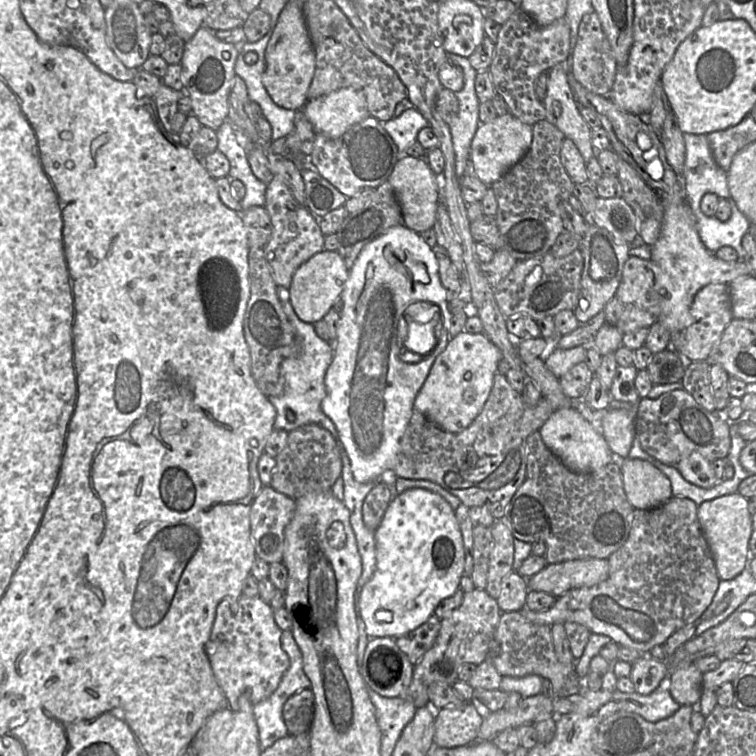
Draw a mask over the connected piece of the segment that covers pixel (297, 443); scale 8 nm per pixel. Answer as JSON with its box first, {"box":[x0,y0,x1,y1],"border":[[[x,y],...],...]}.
{"box":[270,424,342,500],"border":[[[306,424],[288,434],[287,444],[275,458],[270,486],[293,500],[308,494],[330,492],[342,473],[342,460],[335,438],[318,424]]]}

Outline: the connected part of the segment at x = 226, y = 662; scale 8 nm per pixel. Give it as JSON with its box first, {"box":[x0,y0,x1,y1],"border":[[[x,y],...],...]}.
{"box":[205,596,290,712],"border":[[[227,596],[217,606],[216,616],[205,652],[210,661],[215,678],[228,703],[234,711],[252,712],[255,705],[268,698],[279,686],[290,666],[289,657],[282,648],[282,631],[277,626],[270,604],[259,596]]]}

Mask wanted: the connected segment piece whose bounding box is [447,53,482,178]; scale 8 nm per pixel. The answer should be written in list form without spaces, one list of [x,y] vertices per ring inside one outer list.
[[[447,53],[448,60],[462,69],[464,75],[463,88],[455,93],[459,102],[459,112],[449,128],[455,152],[456,174],[462,178],[470,159],[472,140],[480,124],[479,99],[475,91],[477,72],[471,66],[468,58]]]

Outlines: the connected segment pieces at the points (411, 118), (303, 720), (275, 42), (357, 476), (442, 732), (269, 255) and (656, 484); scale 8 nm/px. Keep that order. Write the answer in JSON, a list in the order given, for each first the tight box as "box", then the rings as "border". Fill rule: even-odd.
[{"box":[382,108,430,152],"border":[[[411,108],[382,125],[396,144],[398,152],[406,152],[417,141],[418,132],[430,124],[416,108]]]},{"box":[283,689,314,735],"border":[[[305,689],[291,696],[283,707],[283,718],[290,735],[309,733],[314,716],[314,695]]]},{"box":[263,1,316,110],"border":[[[290,1],[286,4],[266,47],[265,60],[263,85],[273,102],[287,110],[302,110],[308,101],[307,93],[316,67],[315,52],[305,24],[302,5]]]},{"box":[321,224,452,481],"border":[[[404,224],[390,228],[362,249],[349,271],[341,299],[343,309],[333,343],[333,360],[325,375],[327,395],[322,400],[321,409],[335,424],[355,481],[381,481],[382,475],[394,466],[400,440],[414,411],[414,400],[434,361],[451,339],[449,328],[452,316],[448,311],[446,290],[440,281],[439,264],[432,249],[419,233]],[[415,302],[430,302],[439,307],[442,331],[431,355],[418,363],[405,363],[399,359],[398,324],[405,309]]]},{"box":[434,703,483,748],"border":[[[473,703],[436,710],[434,745],[440,748],[456,748],[479,741],[477,739],[482,721],[483,717]]]},{"box":[264,176,326,292],"border":[[[274,176],[267,185],[264,207],[273,225],[272,237],[265,246],[264,252],[276,285],[285,292],[290,287],[296,270],[315,254],[326,251],[324,250],[325,236],[318,220],[305,205],[295,200],[281,176]]]},{"box":[620,457,672,509],"border":[[[630,457],[620,460],[624,491],[634,509],[654,509],[672,495],[669,478],[650,462]]]}]

